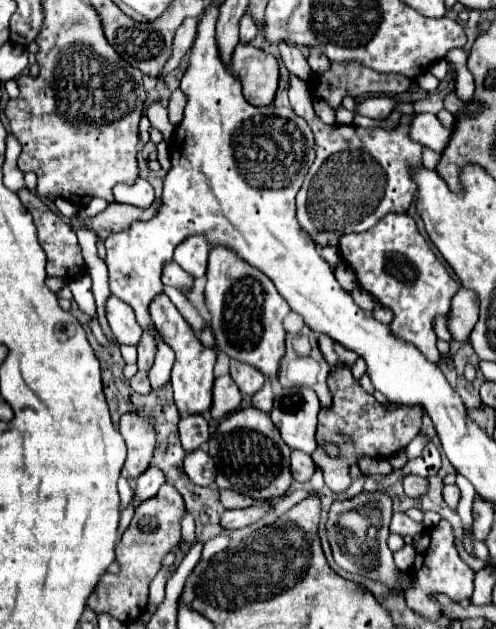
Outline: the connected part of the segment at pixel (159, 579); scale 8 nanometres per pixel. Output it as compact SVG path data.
M162 566L158 574L153 578L149 587L149 597L147 610L155 613L159 605L165 598L165 585L169 578L174 574L176 568L174 566Z

